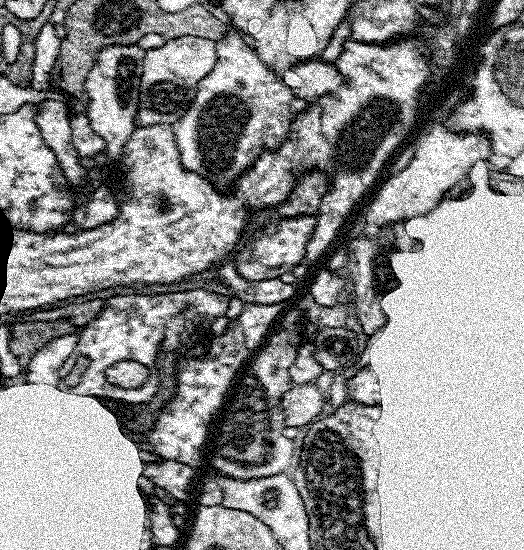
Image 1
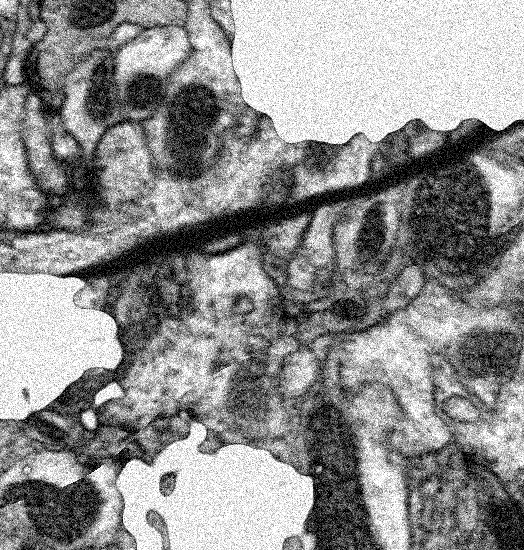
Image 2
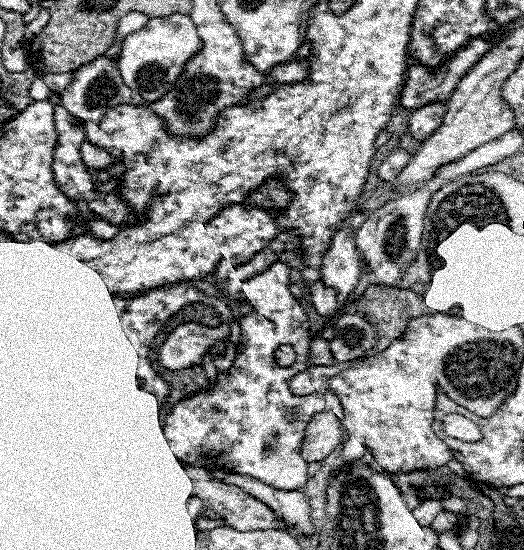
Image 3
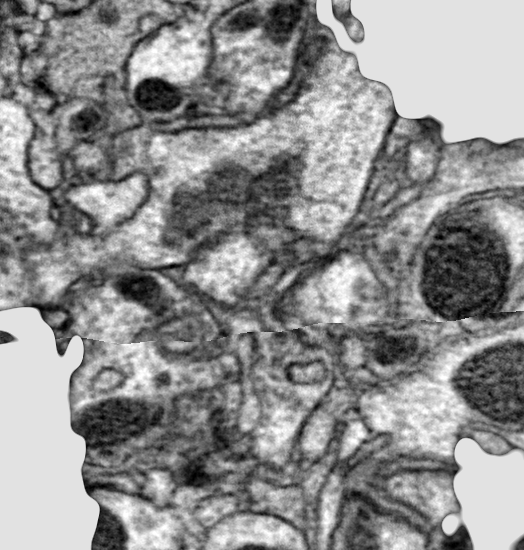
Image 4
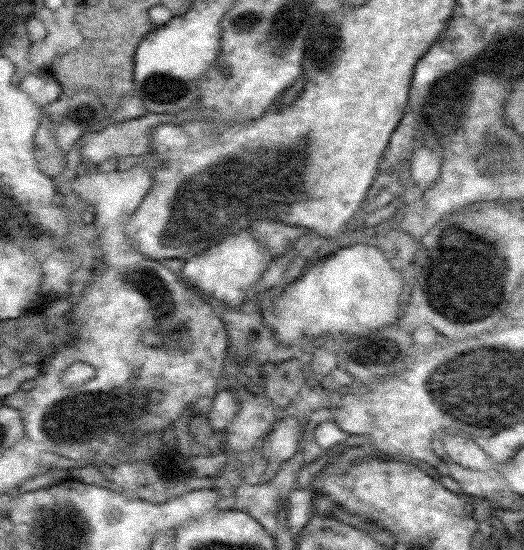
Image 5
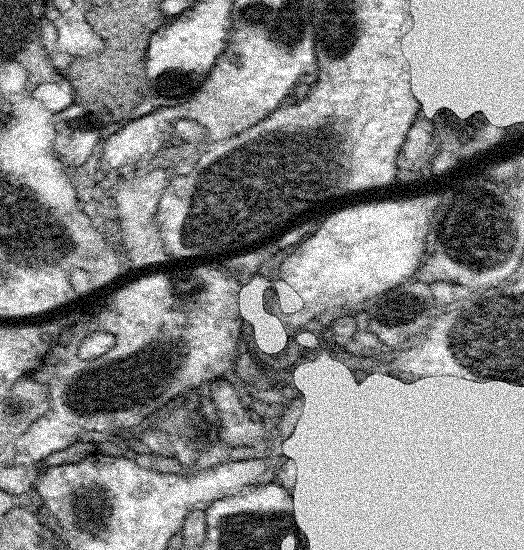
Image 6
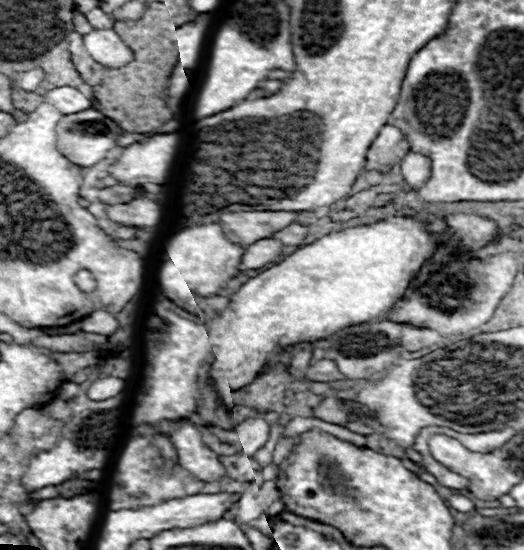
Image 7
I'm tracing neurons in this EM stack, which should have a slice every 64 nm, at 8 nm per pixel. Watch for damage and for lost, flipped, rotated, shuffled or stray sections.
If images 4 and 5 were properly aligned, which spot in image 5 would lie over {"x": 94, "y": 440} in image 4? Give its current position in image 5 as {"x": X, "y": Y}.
{"x": 64, "y": 431}

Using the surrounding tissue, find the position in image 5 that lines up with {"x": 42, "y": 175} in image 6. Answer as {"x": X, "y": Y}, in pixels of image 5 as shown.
{"x": 22, "y": 165}

